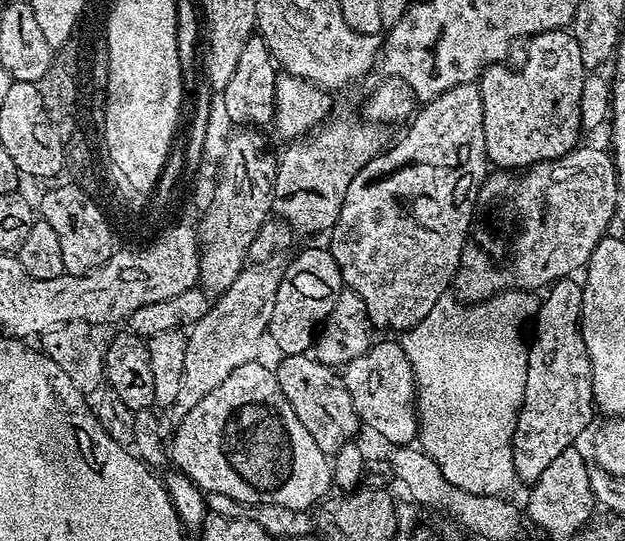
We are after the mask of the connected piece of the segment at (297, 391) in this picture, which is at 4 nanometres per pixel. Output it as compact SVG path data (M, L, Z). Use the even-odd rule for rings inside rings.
M311 354L283 356L280 361L273 368L277 382L285 398L289 398L293 414L297 414L297 418L301 418L301 426L313 434L313 442L317 442L319 449L334 454L347 441L354 441L357 436L355 431L361 428L361 421L353 406L353 398L349 398L349 390L342 379L336 378L336 369L316 360Z

